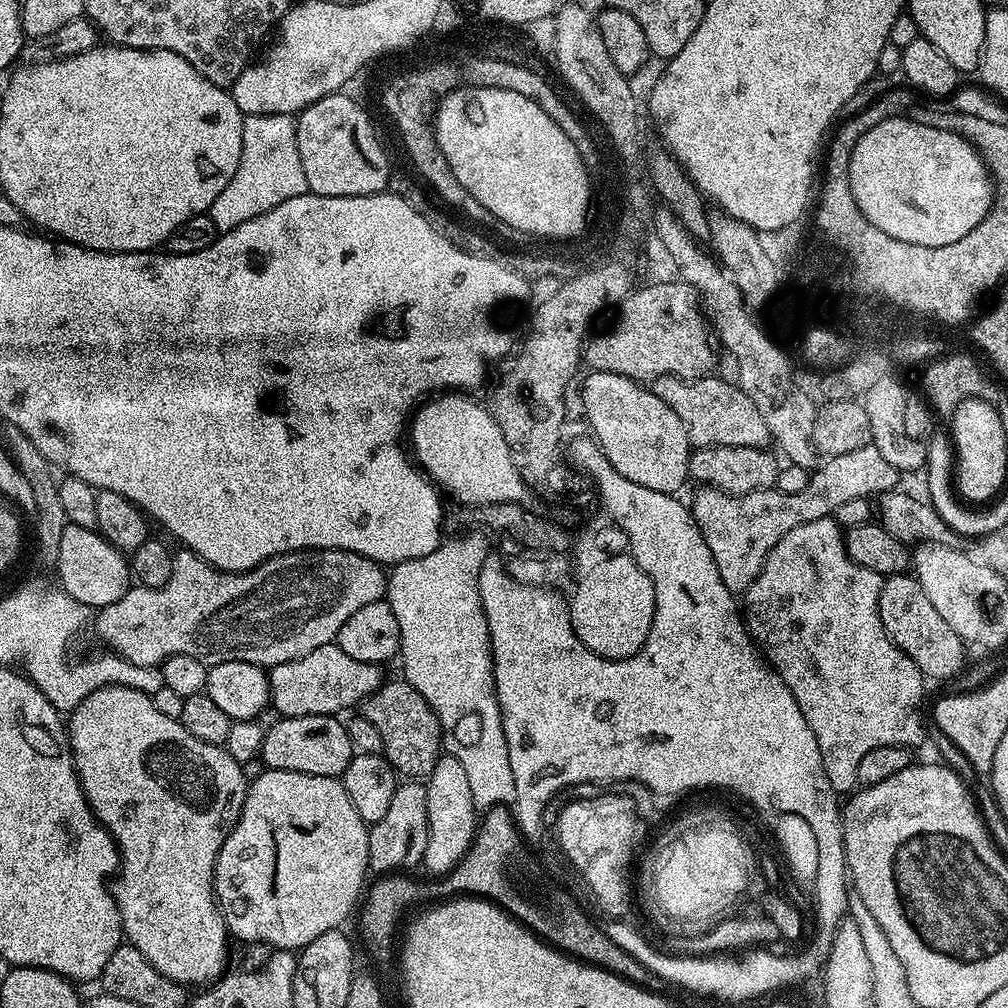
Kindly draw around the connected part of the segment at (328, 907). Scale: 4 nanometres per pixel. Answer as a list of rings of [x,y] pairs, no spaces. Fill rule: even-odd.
[[[270,768],[261,771],[260,775],[248,785],[242,814],[230,830],[230,834],[222,842],[222,850],[218,854],[214,869],[216,898],[220,906],[220,913],[224,916],[224,925],[228,927],[229,933],[235,939],[237,936],[238,939],[249,940],[252,944],[269,944],[267,947],[272,950],[302,950],[310,942],[314,942],[314,938],[318,938],[318,934],[326,934],[330,930],[340,928],[343,920],[351,912],[353,915],[370,876],[368,830],[369,825],[365,824],[362,818],[358,818],[358,810],[354,810],[354,802],[350,802],[343,783],[337,777],[288,772],[285,768]]]

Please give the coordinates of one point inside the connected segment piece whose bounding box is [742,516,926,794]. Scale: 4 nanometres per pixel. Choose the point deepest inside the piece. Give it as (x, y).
(813, 611)

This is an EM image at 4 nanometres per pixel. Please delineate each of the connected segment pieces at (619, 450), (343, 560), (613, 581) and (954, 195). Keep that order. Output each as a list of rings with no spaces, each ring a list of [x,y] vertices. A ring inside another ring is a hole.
[[[589,371],[587,375],[580,388],[584,416],[610,466],[614,466],[622,478],[638,482],[638,486],[669,494],[679,493],[679,488],[690,480],[690,445],[682,418],[678,418],[678,414],[674,414],[674,410],[670,410],[670,406],[643,383],[609,372]]]
[[[308,548],[305,552],[287,552],[249,572],[223,572],[187,550],[177,551],[172,561],[174,570],[166,586],[129,587],[118,602],[110,602],[94,620],[94,630],[102,635],[103,647],[140,667],[157,667],[174,654],[190,654],[190,658],[209,666],[235,660],[261,666],[294,662],[306,658],[318,646],[333,643],[350,614],[370,606],[386,592],[385,569],[362,554],[346,550]]]
[[[627,553],[610,554],[607,560],[594,568],[583,582],[575,583],[574,594],[569,597],[569,616],[577,638],[588,650],[607,660],[625,660],[640,652],[652,629],[653,614],[656,613],[653,580]]]
[[[904,114],[891,116],[887,120],[880,121],[873,129],[866,130],[865,133],[858,136],[856,145],[851,151],[848,168],[850,190],[853,191],[854,202],[857,203],[858,210],[869,222],[878,226],[878,229],[882,230],[882,234],[890,234],[890,238],[898,238],[898,242],[910,242],[918,246],[950,246],[950,242],[958,242],[958,238],[970,234],[970,230],[974,230],[974,226],[978,226],[978,222],[982,222],[982,218],[986,218],[986,214],[992,209],[994,181],[983,156],[972,147],[971,142],[962,139],[956,132],[946,130],[943,126],[914,120]]]

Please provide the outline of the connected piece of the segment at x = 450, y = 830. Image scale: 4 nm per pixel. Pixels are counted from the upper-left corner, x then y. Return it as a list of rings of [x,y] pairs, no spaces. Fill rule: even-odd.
[[[444,754],[426,777],[426,818],[428,819],[428,841],[422,868],[429,872],[429,877],[439,878],[455,866],[468,852],[478,827],[478,809],[472,801],[470,778],[466,778],[466,769],[458,758]]]

